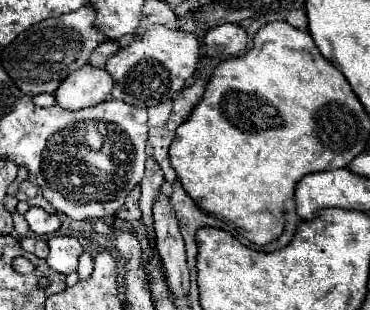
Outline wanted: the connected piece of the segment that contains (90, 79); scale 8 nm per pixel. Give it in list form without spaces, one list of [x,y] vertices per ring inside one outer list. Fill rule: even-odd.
[[[90,64],[78,68],[74,76],[68,76],[60,86],[56,96],[56,104],[66,110],[82,110],[94,104],[100,104],[110,98],[110,90],[114,80],[106,70],[92,68]]]

